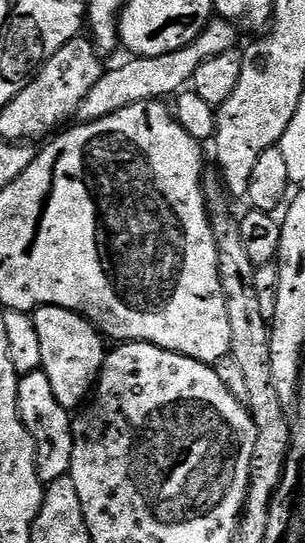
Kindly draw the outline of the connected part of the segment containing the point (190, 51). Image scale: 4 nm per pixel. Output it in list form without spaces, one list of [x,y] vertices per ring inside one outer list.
[[[214,17],[203,28],[203,32],[191,44],[179,48],[179,52],[167,52],[163,56],[150,58],[130,57],[130,62],[117,66],[114,70],[106,69],[101,75],[99,84],[91,88],[91,92],[77,109],[76,117],[81,122],[94,122],[103,116],[111,116],[131,104],[169,100],[181,93],[192,83],[195,68],[203,64],[203,60],[211,60],[211,56],[219,56],[219,52],[227,52],[238,45],[238,27],[224,18]]]

